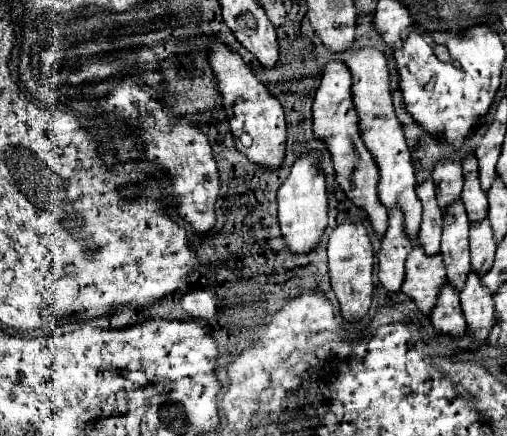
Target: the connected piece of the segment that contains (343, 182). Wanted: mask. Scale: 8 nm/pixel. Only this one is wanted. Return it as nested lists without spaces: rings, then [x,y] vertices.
[[[331,60],[325,64],[323,74],[321,74],[321,84],[319,84],[315,100],[313,100],[313,132],[317,138],[325,140],[325,144],[331,152],[331,158],[333,158],[335,178],[337,178],[339,186],[345,190],[347,198],[369,214],[373,230],[379,236],[383,236],[387,230],[387,208],[379,202],[379,194],[377,194],[379,168],[361,138],[357,110],[353,110],[351,84],[353,84],[351,72],[343,62]]]

